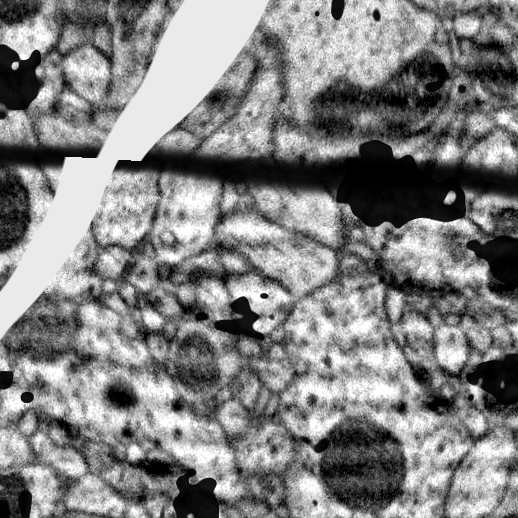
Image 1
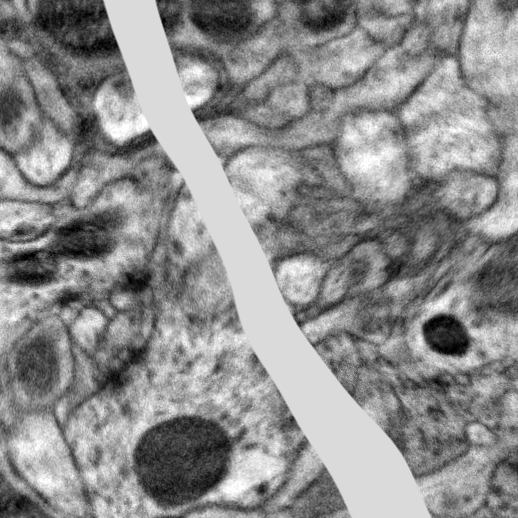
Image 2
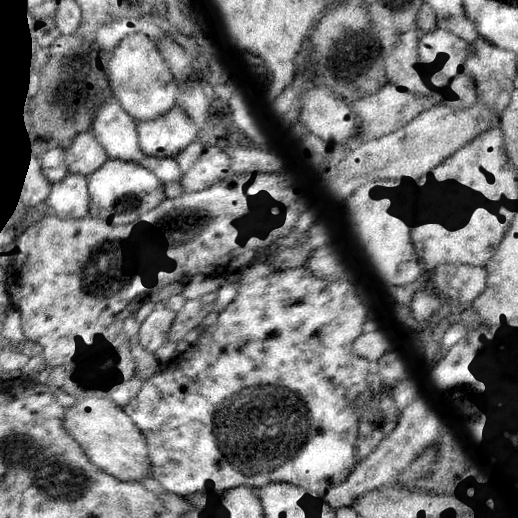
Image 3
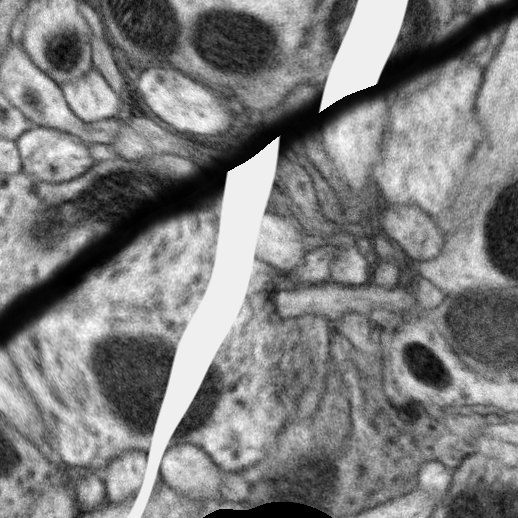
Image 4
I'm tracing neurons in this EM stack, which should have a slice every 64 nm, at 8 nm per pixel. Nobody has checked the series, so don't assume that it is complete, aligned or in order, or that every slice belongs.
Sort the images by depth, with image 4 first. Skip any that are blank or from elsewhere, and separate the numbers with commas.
4, 2, 3, 1

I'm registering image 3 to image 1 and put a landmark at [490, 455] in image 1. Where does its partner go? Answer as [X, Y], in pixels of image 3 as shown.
[104, 423]

